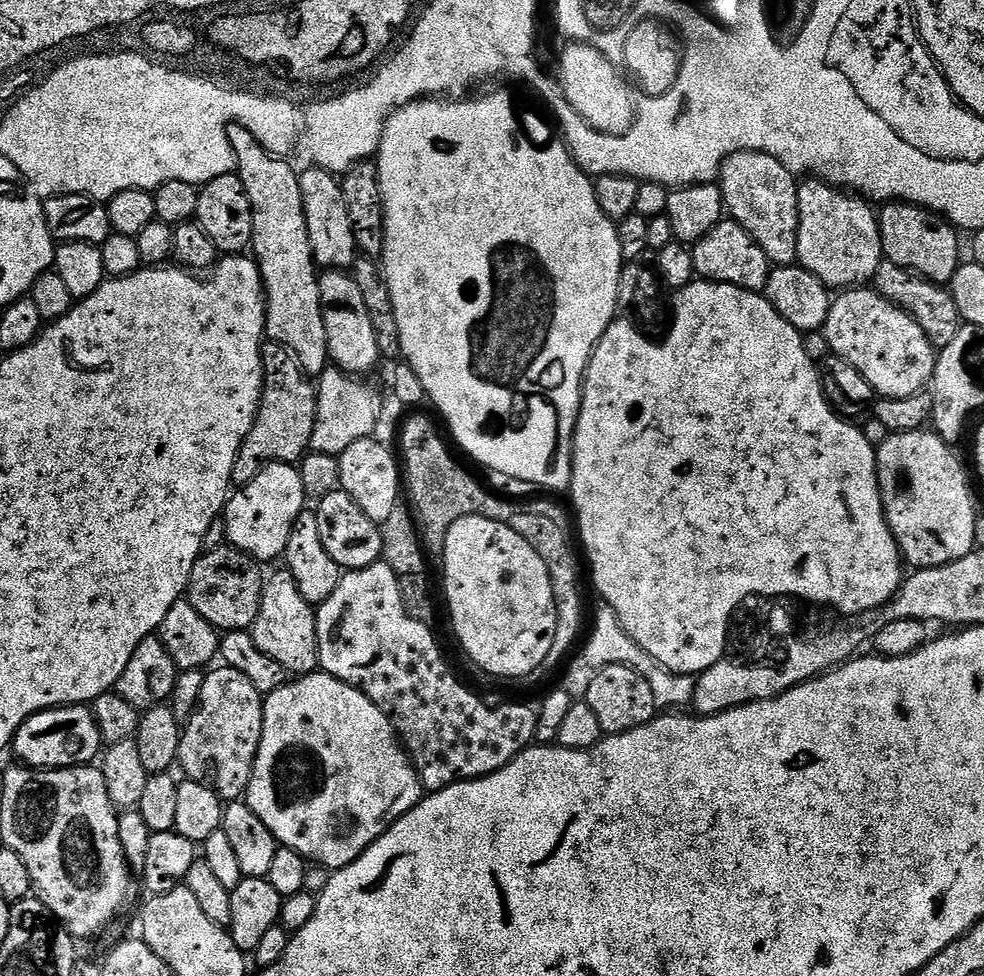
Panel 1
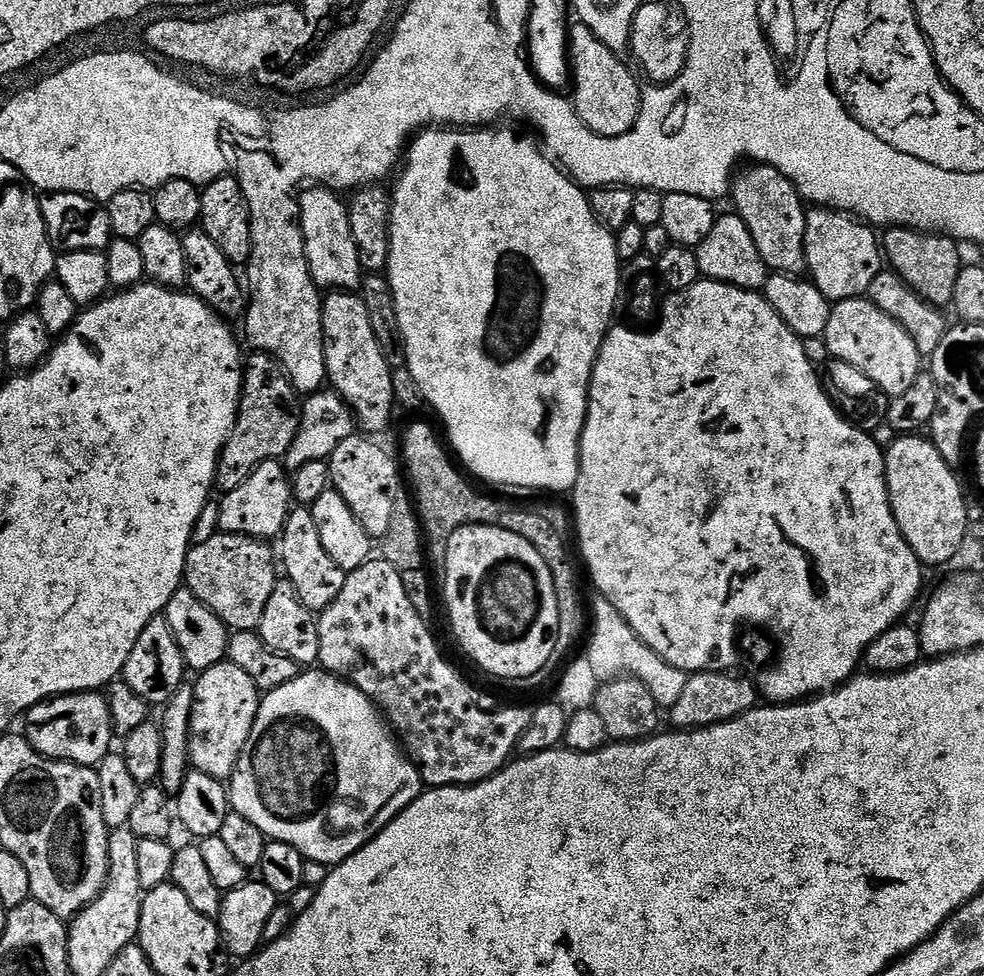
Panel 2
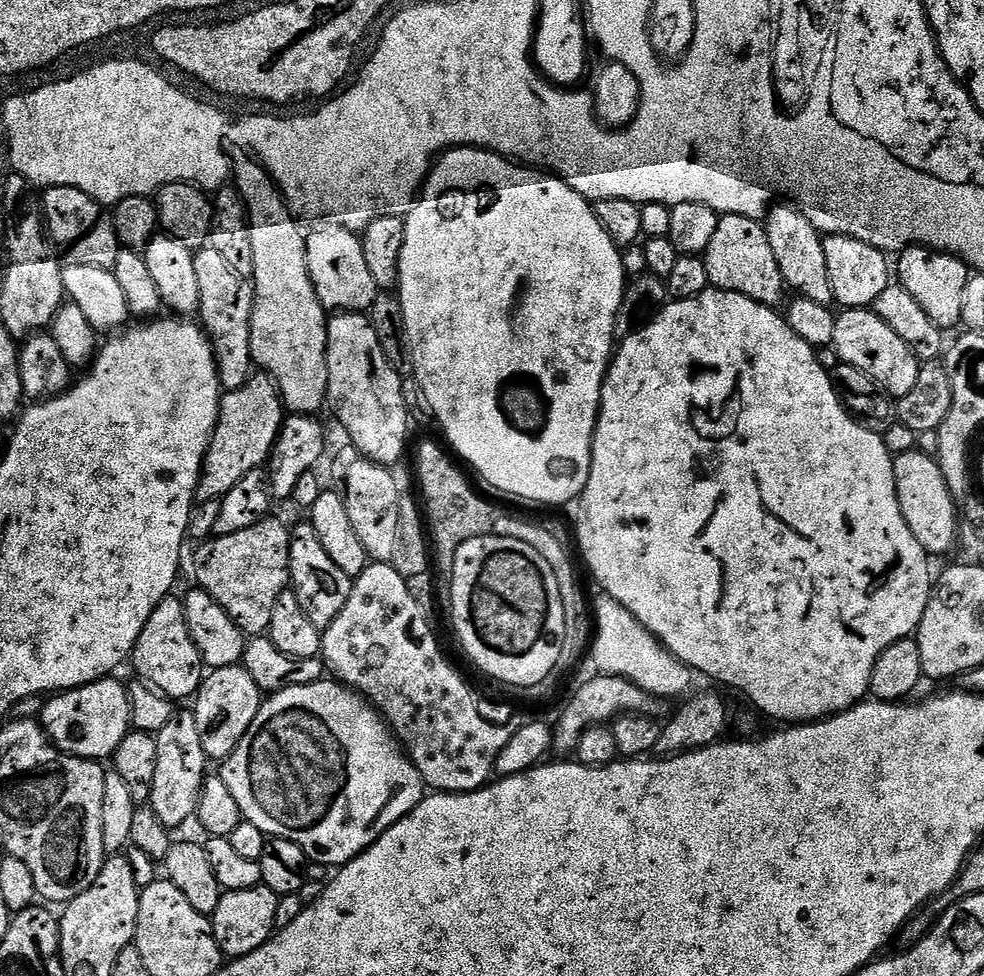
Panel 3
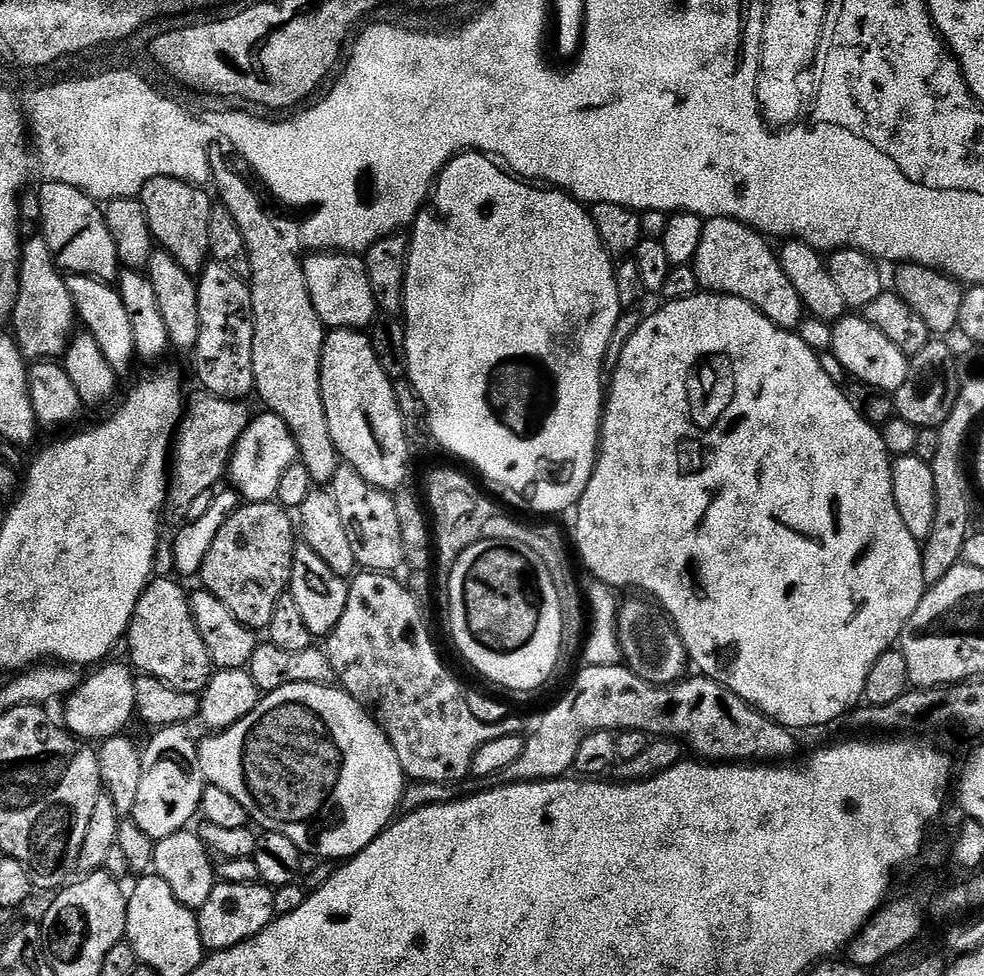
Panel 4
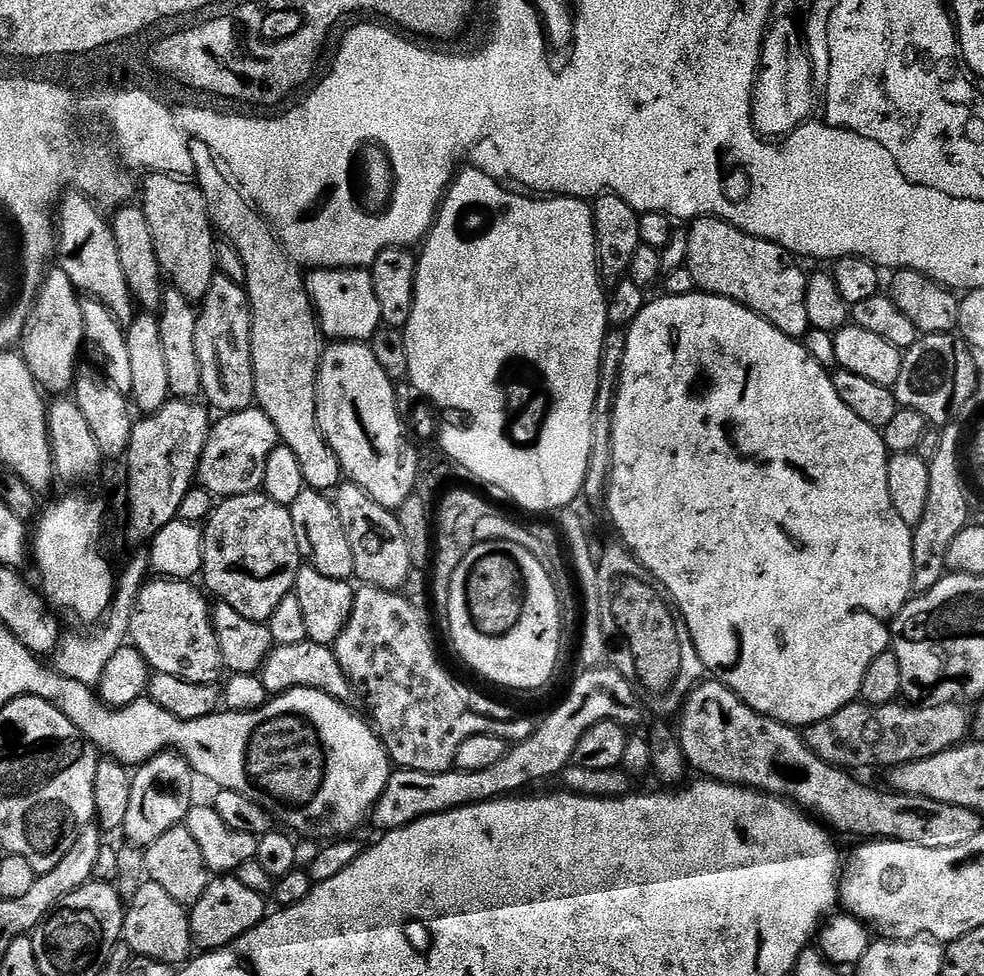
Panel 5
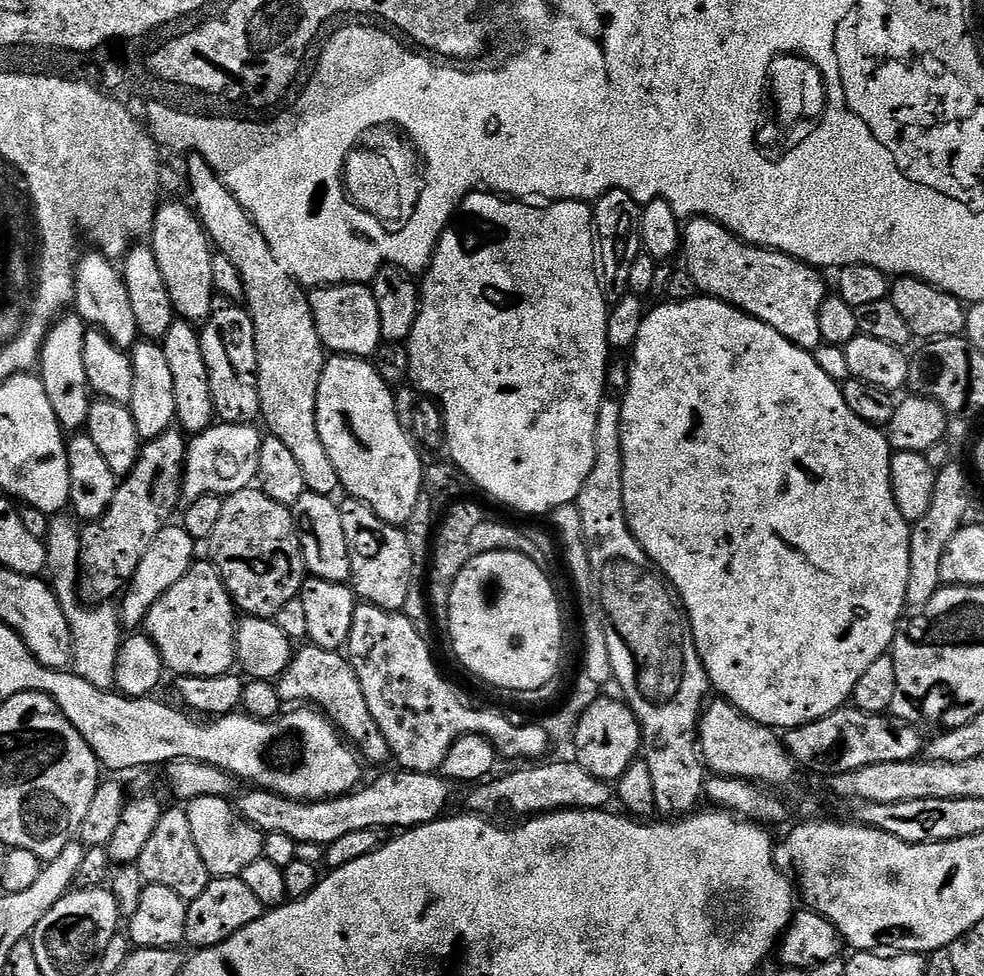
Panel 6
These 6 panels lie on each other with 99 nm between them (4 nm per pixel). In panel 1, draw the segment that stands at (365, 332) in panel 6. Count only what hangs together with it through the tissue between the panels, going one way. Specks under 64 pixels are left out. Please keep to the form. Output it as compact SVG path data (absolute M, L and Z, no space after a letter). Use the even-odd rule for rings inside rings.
M305 168L299 173L302 202L306 214L306 230L310 234L310 250L317 265L324 270L348 270L358 259L358 249L354 242L354 226L350 226L350 210L346 210L346 198L341 181L324 168Z

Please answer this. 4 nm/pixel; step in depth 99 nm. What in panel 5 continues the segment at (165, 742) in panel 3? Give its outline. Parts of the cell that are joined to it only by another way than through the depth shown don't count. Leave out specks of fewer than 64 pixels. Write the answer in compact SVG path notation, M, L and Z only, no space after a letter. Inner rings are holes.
M175 750L160 752L153 760L148 760L135 769L130 788L130 807L122 829L129 845L146 849L166 830L181 827L187 821L188 812L194 806L192 800L192 780L194 773L187 760Z

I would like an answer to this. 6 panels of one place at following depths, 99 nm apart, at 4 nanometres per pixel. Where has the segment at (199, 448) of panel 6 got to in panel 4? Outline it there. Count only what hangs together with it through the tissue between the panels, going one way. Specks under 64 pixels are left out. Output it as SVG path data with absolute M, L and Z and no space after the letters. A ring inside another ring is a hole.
M265 411L263 415L257 415L242 434L226 473L227 479L232 479L231 487L248 502L256 496L265 496L269 502L275 501L284 484L284 476L298 460L298 441L288 423L273 412Z

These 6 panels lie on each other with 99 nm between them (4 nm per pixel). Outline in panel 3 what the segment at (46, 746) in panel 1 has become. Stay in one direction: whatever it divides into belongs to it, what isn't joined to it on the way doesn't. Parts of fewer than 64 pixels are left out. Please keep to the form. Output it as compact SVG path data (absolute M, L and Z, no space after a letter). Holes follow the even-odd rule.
M116 678L95 680L81 688L61 690L44 702L38 723L52 745L60 752L83 760L104 762L107 756L108 759L115 757L122 738L126 738L130 730L128 691Z

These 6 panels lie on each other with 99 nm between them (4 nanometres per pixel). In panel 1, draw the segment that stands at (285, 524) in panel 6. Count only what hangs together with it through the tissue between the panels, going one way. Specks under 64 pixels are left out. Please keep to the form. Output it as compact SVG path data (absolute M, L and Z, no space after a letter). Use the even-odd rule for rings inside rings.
M225 546L213 552L204 552L196 559L190 574L186 599L188 603L221 633L247 632L258 618L262 606L262 590L265 573L260 573L261 565L244 552Z

